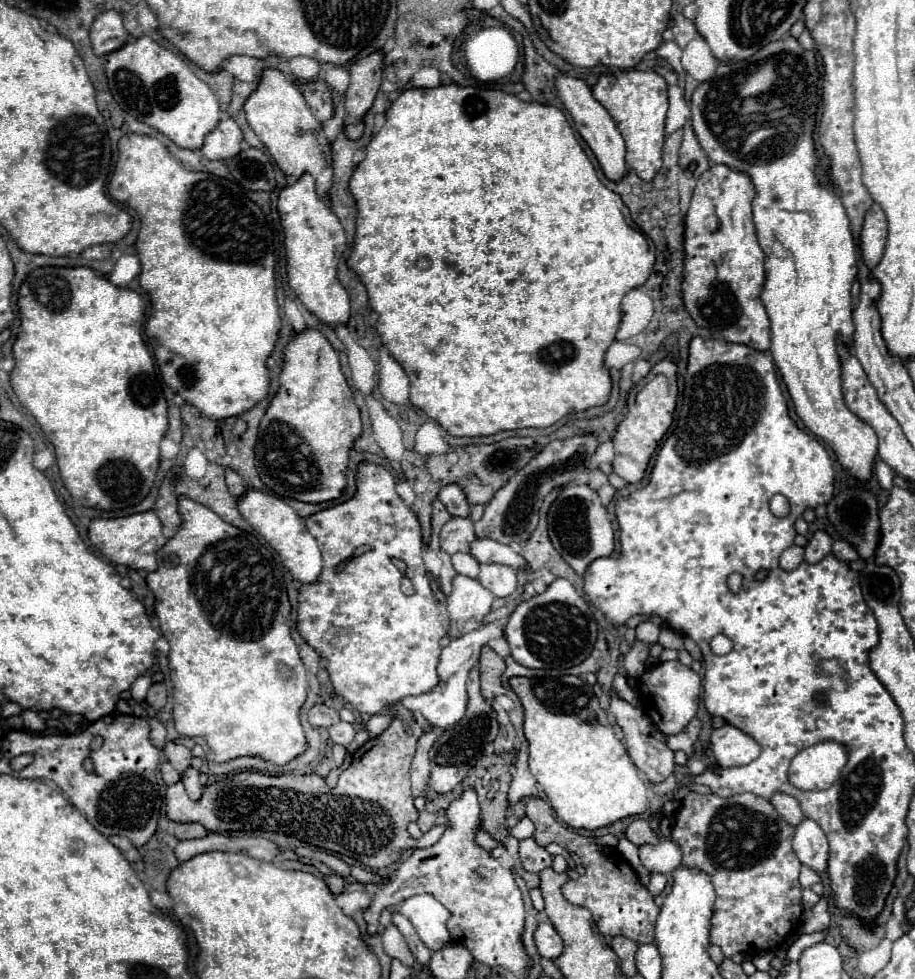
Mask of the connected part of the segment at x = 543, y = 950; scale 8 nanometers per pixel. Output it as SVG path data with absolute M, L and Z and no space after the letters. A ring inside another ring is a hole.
M549 920L541 922L537 926L537 932L535 932L535 942L537 942L537 950L541 956L545 958L551 958L555 960L557 956L561 956L563 952L563 940L561 936L555 932L553 924Z

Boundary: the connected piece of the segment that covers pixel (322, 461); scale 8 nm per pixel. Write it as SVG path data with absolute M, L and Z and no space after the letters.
M307 328L295 334L285 348L285 364L279 376L279 394L271 400L259 426L257 472L277 496L321 504L343 496L353 442L361 436L361 416L341 372L339 354L329 340Z

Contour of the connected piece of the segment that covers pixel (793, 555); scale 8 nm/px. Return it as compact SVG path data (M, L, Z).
M791 546L781 554L781 568L783 570L795 570L803 562L803 548L801 546Z

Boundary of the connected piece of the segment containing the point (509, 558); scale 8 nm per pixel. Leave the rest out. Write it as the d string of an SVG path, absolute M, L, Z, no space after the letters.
M477 538L471 544L471 554L479 564L503 564L503 566L511 566L515 570L519 570L519 568L529 570L527 560L521 554L517 554L511 546L499 544L489 538L483 538L483 540Z

